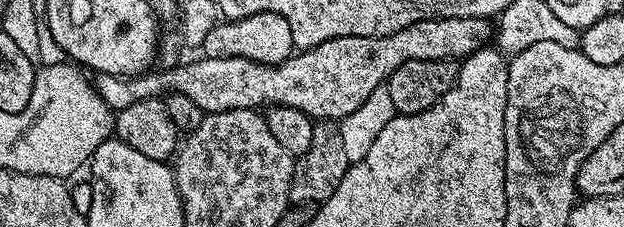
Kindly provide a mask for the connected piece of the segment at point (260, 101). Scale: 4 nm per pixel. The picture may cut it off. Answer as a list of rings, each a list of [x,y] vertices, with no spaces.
[[[431,17],[410,23],[410,27],[402,27],[402,31],[390,35],[346,35],[326,39],[326,43],[318,43],[318,47],[313,49],[293,52],[277,65],[245,57],[200,55],[197,61],[185,60],[173,69],[161,68],[160,73],[149,71],[137,73],[134,77],[96,73],[94,84],[97,95],[113,111],[130,107],[130,103],[138,103],[142,99],[163,98],[169,93],[177,93],[198,103],[206,115],[235,109],[260,111],[281,105],[294,107],[313,119],[331,121],[358,111],[358,107],[362,107],[362,103],[366,103],[366,99],[370,99],[370,95],[387,82],[388,76],[402,67],[402,63],[410,63],[410,59],[463,59],[485,48],[493,33],[493,22],[486,17]]]

